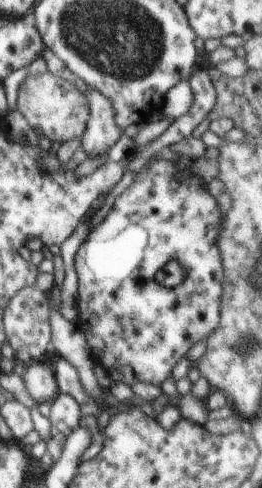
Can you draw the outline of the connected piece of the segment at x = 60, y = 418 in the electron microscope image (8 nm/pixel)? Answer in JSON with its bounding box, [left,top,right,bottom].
[49,393,81,437]

